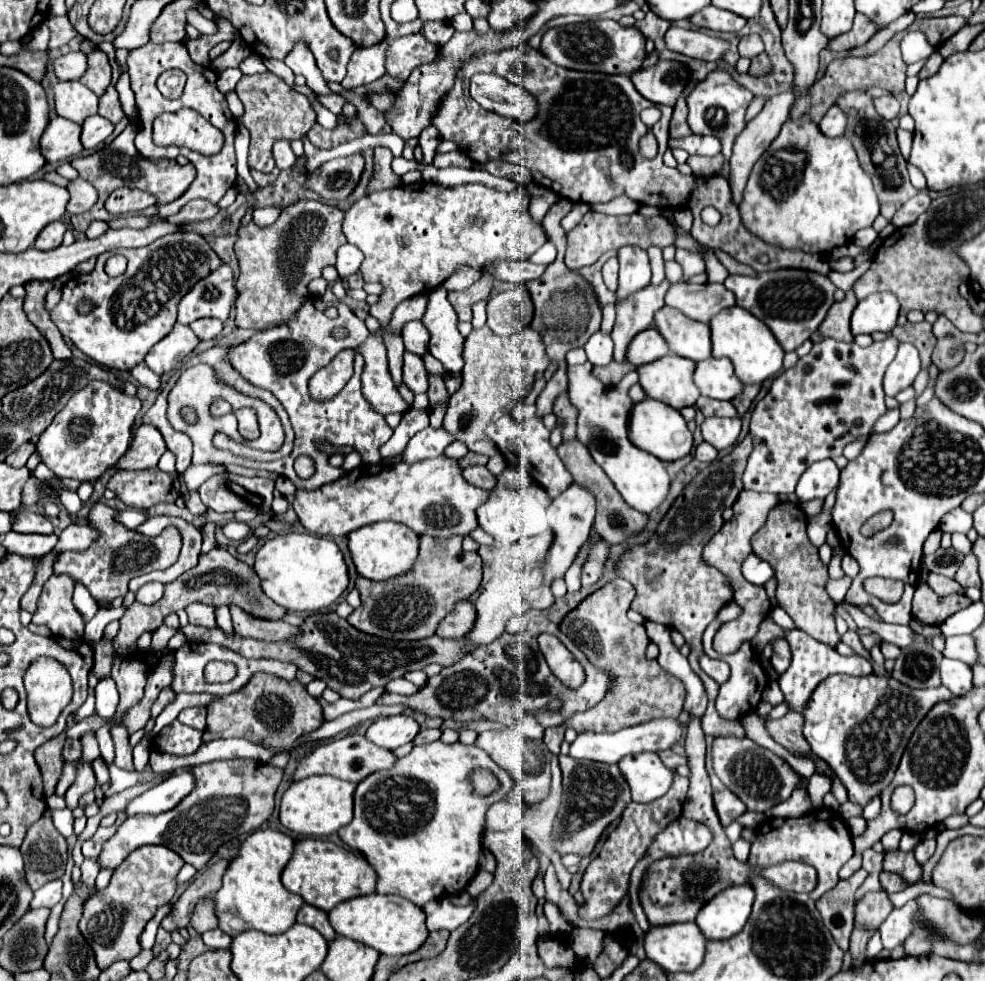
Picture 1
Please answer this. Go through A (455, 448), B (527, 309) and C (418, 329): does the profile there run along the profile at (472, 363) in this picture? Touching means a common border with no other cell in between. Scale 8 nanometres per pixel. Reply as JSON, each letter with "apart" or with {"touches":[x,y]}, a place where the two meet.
{"A":{"touches":[464,443]},"B":{"touches":[505,335]},"C":"apart"}

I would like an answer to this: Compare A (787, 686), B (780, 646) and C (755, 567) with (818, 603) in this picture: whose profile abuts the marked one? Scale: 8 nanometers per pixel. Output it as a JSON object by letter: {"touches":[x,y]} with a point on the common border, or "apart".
{"A":{"touches":[815,638]},"B":"apart","C":{"touches":[765,562]}}

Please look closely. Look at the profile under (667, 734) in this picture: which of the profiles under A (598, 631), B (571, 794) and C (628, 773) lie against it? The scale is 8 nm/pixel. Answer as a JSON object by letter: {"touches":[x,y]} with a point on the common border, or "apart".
{"A":{"touches":[628,726]},"B":{"touches":[591,760]},"C":{"touches":[637,752]}}

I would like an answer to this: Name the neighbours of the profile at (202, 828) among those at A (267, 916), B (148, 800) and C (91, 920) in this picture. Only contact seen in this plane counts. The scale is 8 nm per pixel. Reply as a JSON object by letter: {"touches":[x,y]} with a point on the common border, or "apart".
{"A":{"touches":[252,832]},"B":{"touches":[175,805]},"C":{"touches":[151,844]}}

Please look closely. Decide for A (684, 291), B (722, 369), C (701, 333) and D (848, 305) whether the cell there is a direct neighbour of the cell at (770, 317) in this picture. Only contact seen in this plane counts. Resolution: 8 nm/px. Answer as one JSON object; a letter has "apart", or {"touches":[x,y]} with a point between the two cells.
{"A":{"touches":[734,297]},"B":"apart","C":"apart","D":{"touches":[822,320]}}

